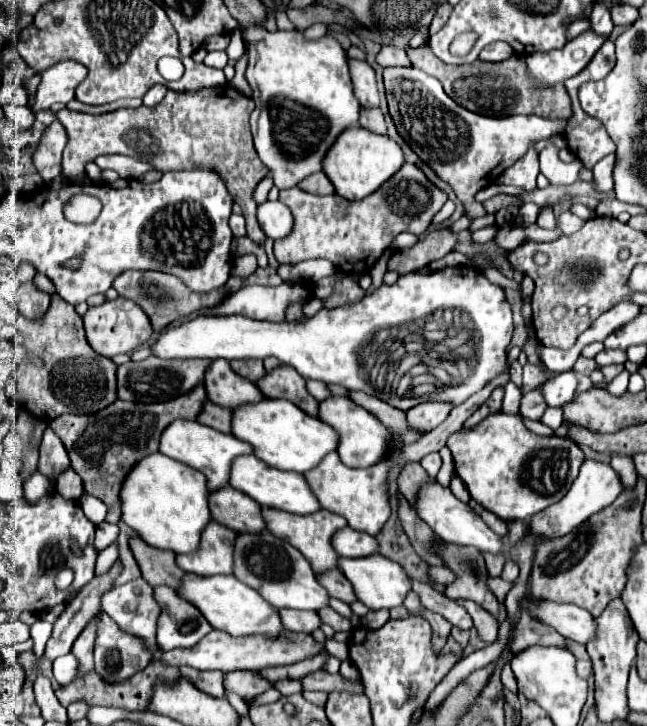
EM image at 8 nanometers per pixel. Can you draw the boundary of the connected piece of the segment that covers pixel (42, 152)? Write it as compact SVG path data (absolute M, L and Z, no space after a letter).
M54 120L44 130L36 152L32 154L32 162L44 182L52 182L60 176L64 146L66 146L66 130L58 120Z

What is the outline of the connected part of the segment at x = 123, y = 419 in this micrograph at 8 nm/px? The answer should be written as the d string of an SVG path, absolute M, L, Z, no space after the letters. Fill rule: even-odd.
M196 386L190 394L182 394L180 398L158 402L158 404L136 404L116 400L108 408L96 414L62 414L54 418L48 426L58 434L62 444L66 446L68 458L72 462L74 472L82 478L84 490L96 498L100 498L108 506L106 522L120 522L120 486L128 470L146 454L158 452L158 442L162 430L176 418L196 420L206 402L204 386Z

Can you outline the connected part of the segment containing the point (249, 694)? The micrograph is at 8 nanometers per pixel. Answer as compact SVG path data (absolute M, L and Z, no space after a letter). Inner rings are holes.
M228 672L224 676L224 686L226 690L240 694L242 698L254 698L266 692L272 686L272 682L264 680L258 672Z

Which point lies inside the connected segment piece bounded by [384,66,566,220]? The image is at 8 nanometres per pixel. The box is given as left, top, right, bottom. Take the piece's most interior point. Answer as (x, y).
(468, 151)

